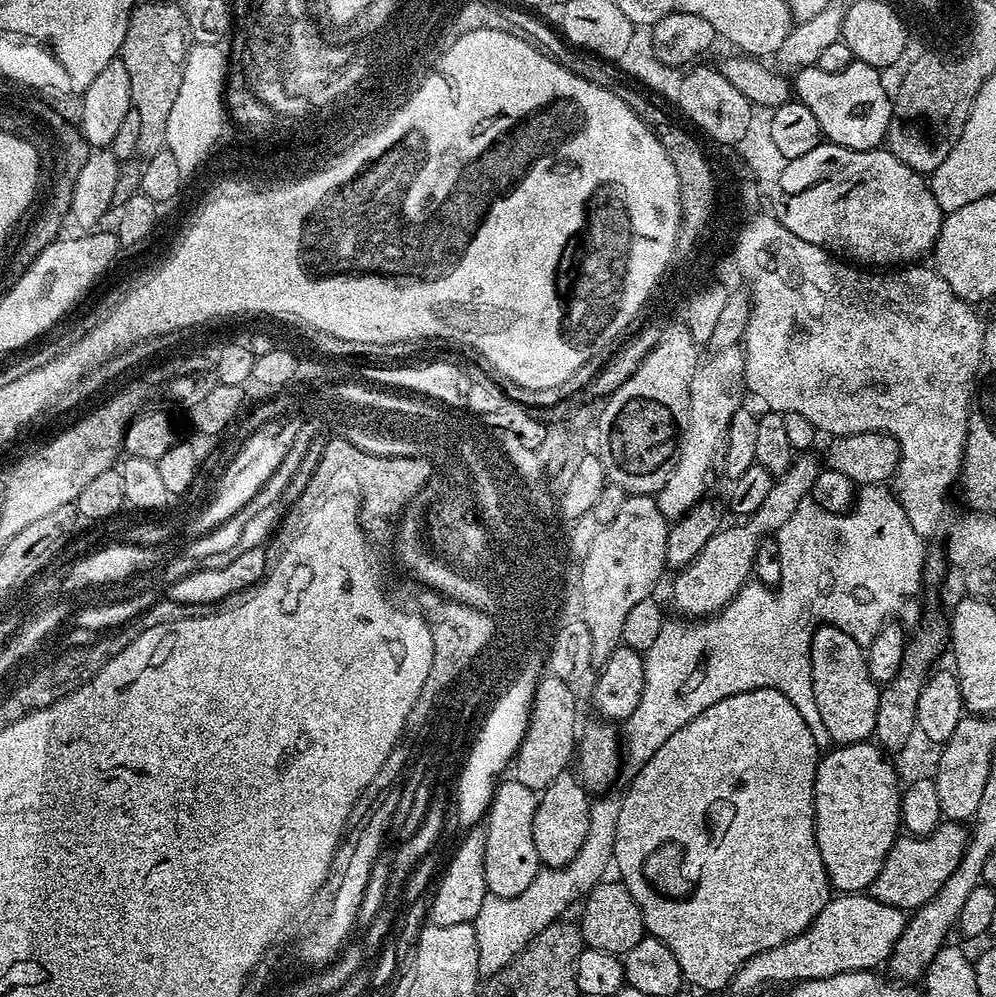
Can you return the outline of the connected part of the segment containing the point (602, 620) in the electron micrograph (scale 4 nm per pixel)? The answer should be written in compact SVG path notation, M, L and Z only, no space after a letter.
M655 495L634 496L626 498L622 510L618 510L618 515L614 517L614 522L605 524L594 534L594 542L590 542L590 550L579 561L580 572L578 578L582 582L585 591L585 615L588 623L586 630L590 630L590 646L592 647L592 663L599 666L605 664L614 654L616 648L621 647L622 622L630 614L630 609L637 602L649 599L652 592L660 584L660 579L666 573L666 538L670 524L660 515L656 505Z

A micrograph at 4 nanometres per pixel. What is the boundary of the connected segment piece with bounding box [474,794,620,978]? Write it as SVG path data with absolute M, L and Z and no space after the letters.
M604 794L592 800L590 810L590 830L582 850L574 854L566 867L553 870L541 867L540 873L514 898L498 898L489 894L482 898L482 906L475 918L478 938L478 966L481 977L487 978L502 971L539 932L546 926L557 923L572 903L583 901L592 889L597 888L614 864L614 834L618 834L619 799L612 794Z

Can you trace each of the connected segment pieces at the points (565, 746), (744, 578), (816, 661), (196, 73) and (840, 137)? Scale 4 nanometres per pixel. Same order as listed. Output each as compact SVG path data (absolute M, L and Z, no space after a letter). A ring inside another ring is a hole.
M547 674L542 675L536 683L528 729L515 754L514 778L538 794L550 786L554 778L569 771L576 755L578 724L576 728L576 696L572 692L575 692L573 685Z
M800 454L793 459L789 470L773 483L770 494L766 494L762 506L758 506L752 516L743 522L721 527L712 535L710 542L702 546L698 556L673 575L676 577L672 580L672 604L681 612L681 617L707 618L725 608L741 586L749 583L758 546L785 524L786 518L798 510L803 500L809 499L818 465L815 458L808 455L812 454Z
M820 624L812 634L808 670L812 673L810 700L822 714L829 741L836 746L871 741L876 730L880 688L870 678L862 645L835 624Z
M193 43L187 52L184 63L182 86L178 97L170 110L169 121L166 122L165 149L174 155L178 170L185 178L197 173L203 167L210 152L223 137L222 128L226 126L223 90L227 79L228 58L219 45ZM184 152L184 156L180 156ZM184 160L192 160L192 164L184 164Z
M857 59L846 70L834 74L826 74L826 70L815 66L805 67L795 73L794 96L810 106L810 114L818 118L821 133L831 143L865 152L885 143L888 124L892 121L893 97L884 89L880 76L881 69Z

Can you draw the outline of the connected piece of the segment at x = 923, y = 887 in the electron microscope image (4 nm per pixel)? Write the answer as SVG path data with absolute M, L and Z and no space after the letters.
M944 820L929 836L901 835L892 843L878 878L874 878L870 894L886 906L915 910L930 902L942 890L946 878L958 870L968 846L970 832L963 823Z

